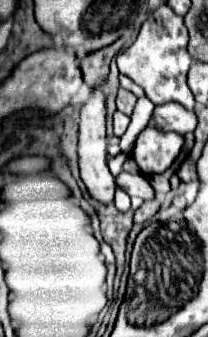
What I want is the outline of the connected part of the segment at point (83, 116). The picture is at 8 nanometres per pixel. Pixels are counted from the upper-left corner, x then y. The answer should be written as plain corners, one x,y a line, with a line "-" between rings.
92,89
90,99
84,103
80,111
80,137
78,137
78,159
80,159
80,177
90,193
102,205
114,201
116,183
108,169
108,151
106,151
106,103
104,89

